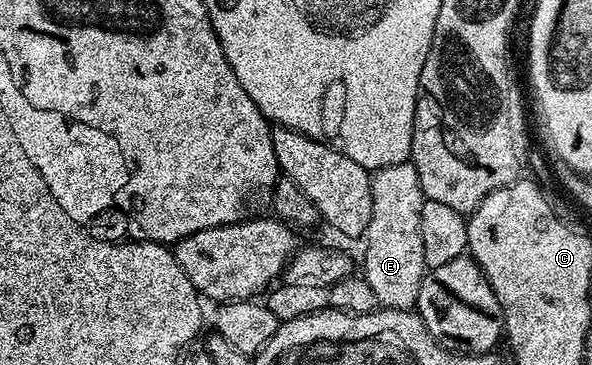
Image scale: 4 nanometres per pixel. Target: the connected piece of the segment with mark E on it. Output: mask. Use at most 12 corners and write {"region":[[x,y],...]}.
{"region":[[411,160],[372,174],[362,277],[412,310],[426,273]]}

